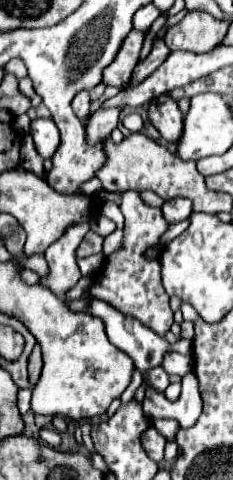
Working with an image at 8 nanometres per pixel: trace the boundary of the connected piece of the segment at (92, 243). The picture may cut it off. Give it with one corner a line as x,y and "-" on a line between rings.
89,232
89,234
83,238
83,242
81,242
79,250
77,250
77,256
83,258
83,256
99,254
99,252
101,252
101,246
103,246
103,236
99,236
99,234
95,234
95,232

